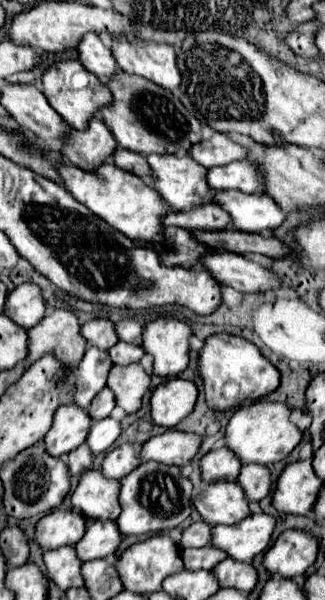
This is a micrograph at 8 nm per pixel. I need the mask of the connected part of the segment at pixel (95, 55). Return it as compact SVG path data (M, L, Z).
M87 33L77 45L79 61L87 71L97 75L99 79L109 79L115 71L119 71L117 63L113 61L111 49L99 39L95 33Z

